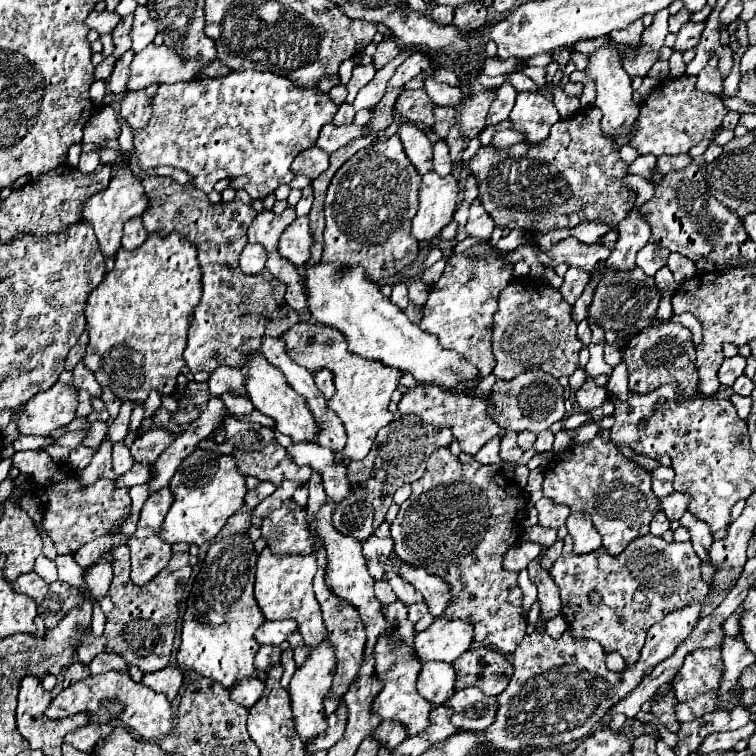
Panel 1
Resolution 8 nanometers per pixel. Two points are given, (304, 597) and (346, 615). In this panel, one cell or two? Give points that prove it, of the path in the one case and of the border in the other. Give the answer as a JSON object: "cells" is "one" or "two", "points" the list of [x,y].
{"cells":"two","points":[[314,552],[316,553],[318,559],[318,571],[313,581],[313,587],[318,604],[320,605],[322,611],[325,627],[327,628],[326,640]]}

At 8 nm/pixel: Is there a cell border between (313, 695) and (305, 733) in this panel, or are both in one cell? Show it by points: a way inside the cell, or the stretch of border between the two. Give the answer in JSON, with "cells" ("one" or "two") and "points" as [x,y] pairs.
{"cells":"one","points":[[308,714]]}

